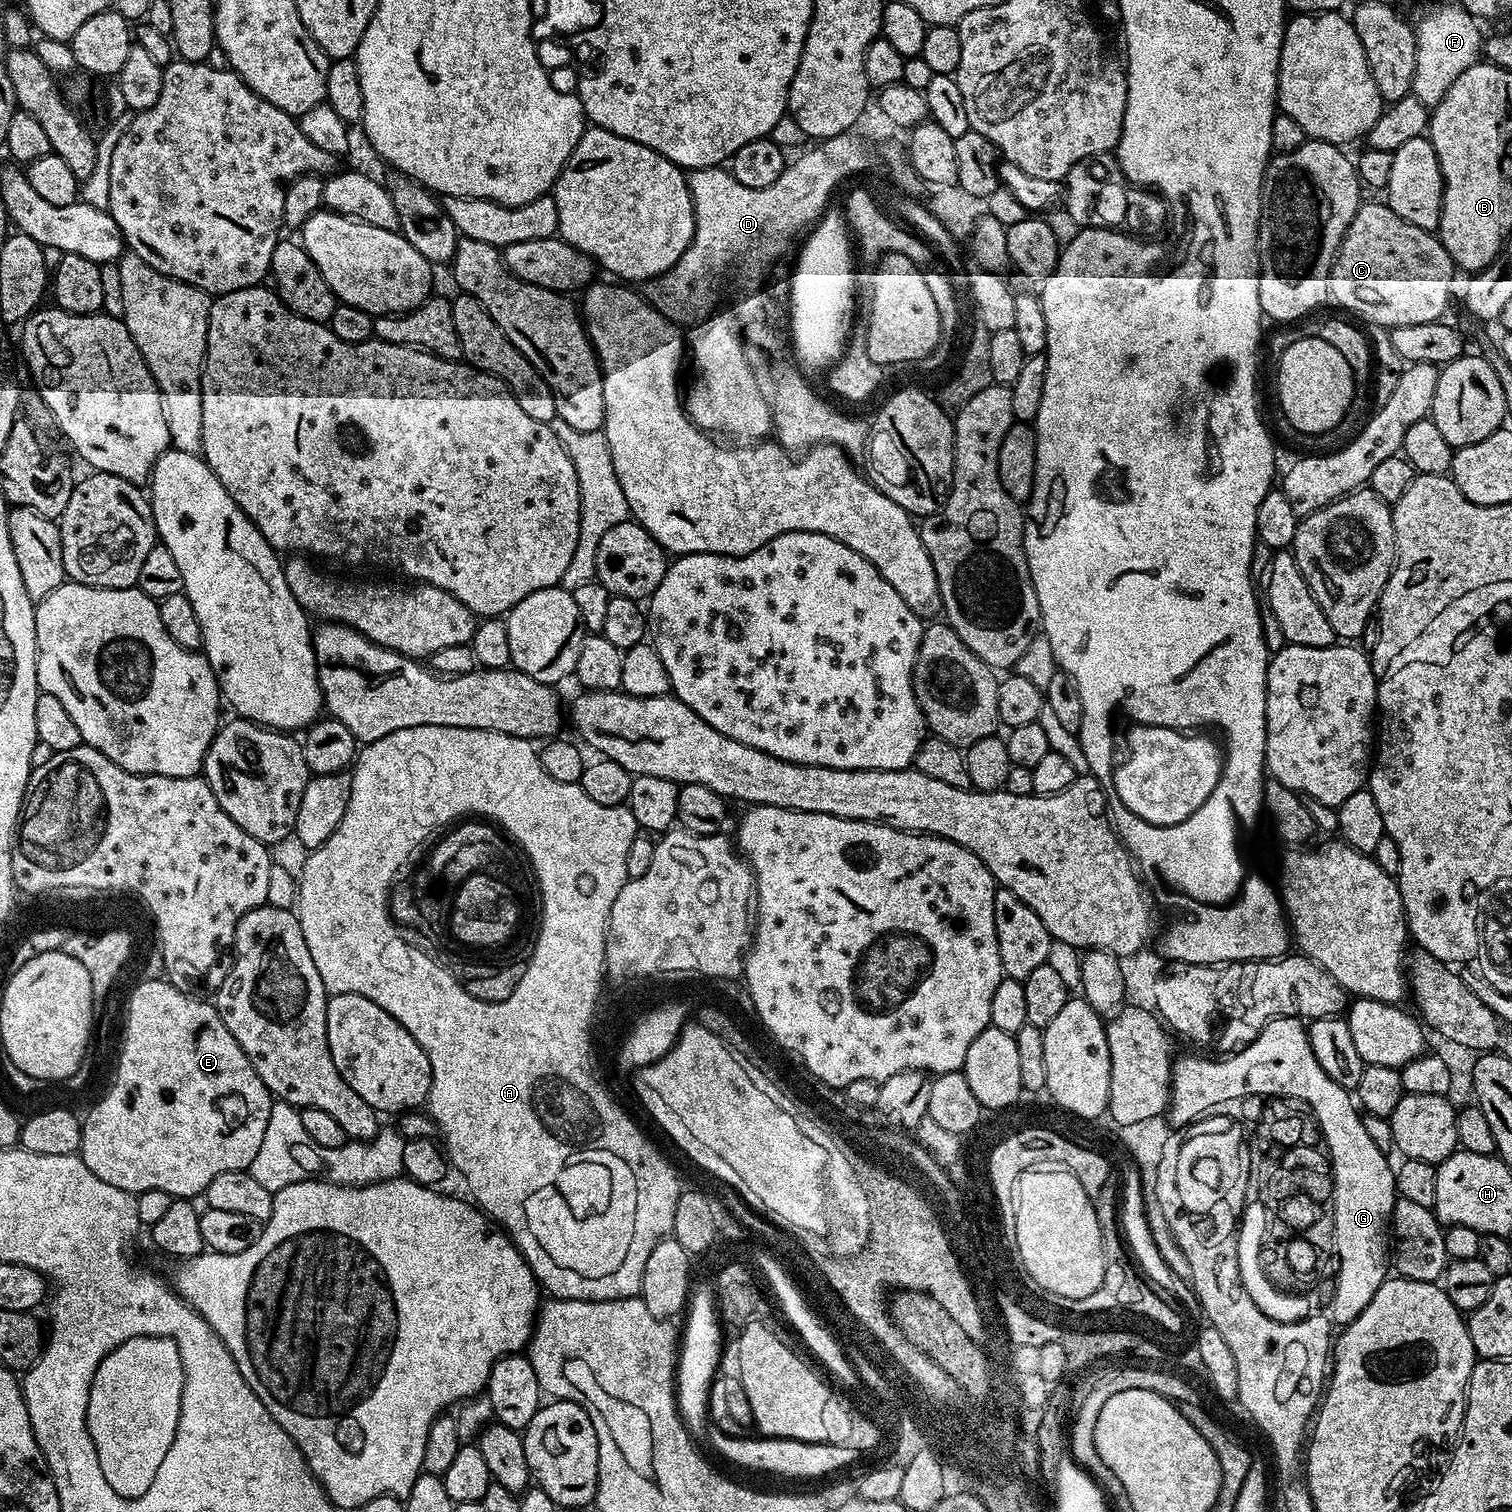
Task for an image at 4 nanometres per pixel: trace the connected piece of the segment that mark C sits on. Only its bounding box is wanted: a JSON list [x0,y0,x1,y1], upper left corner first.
[1328,202,1454,330]

